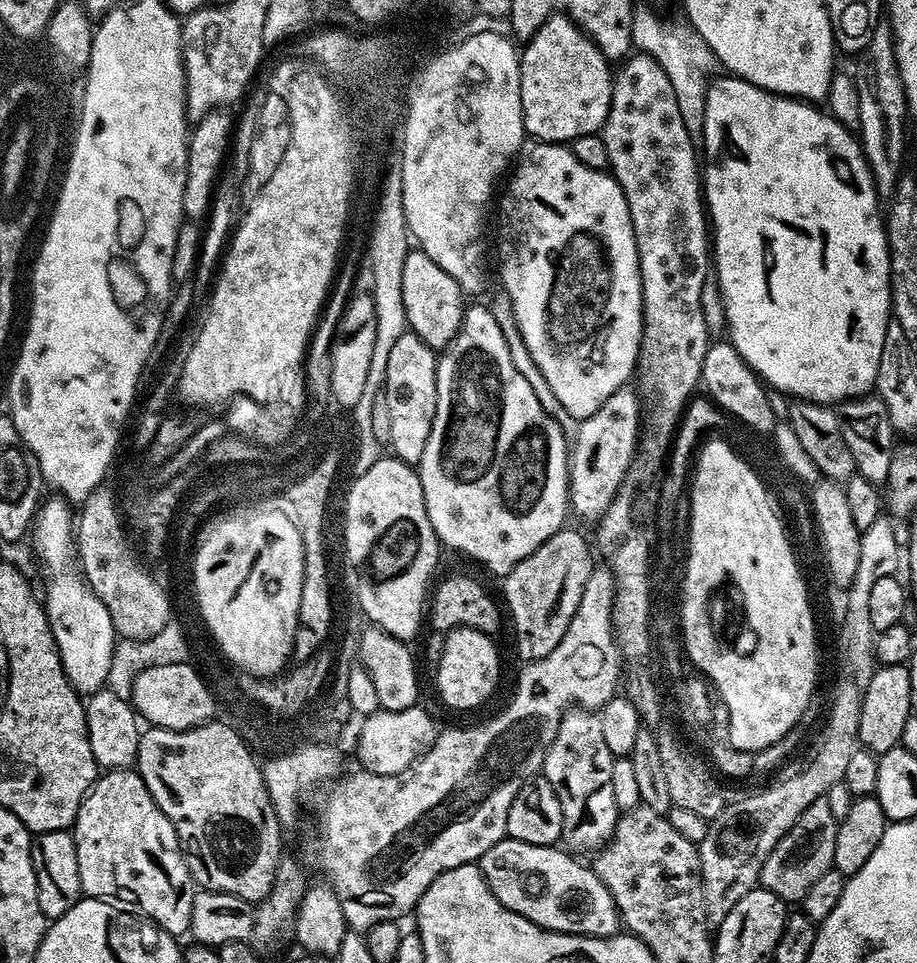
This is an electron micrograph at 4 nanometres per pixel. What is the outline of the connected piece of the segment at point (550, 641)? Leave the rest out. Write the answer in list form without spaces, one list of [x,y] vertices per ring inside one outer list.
[[[565,526],[546,538],[534,554],[522,558],[522,562],[518,562],[514,570],[503,577],[503,603],[507,615],[508,612],[512,615],[512,628],[516,631],[516,648],[520,651],[521,661],[540,660],[550,654],[558,642],[562,642],[562,634],[566,634],[566,626],[570,626],[570,618],[574,618],[574,610],[578,610],[582,592],[595,567],[589,539],[587,542],[571,526]]]

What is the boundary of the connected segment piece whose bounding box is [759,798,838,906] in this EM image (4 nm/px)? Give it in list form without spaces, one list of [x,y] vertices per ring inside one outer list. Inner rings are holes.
[[[821,798],[806,806],[798,822],[794,822],[794,826],[790,826],[790,830],[778,841],[774,850],[770,850],[760,871],[759,887],[778,894],[778,898],[782,898],[789,905],[796,906],[803,902],[810,886],[814,886],[814,882],[818,882],[822,874],[833,868],[837,823],[827,799]]]

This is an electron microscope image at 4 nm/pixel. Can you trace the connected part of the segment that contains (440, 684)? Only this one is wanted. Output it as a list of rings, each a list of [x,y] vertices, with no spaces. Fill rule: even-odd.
[[[456,628],[443,637],[440,665],[436,668],[436,688],[452,708],[476,708],[492,696],[500,680],[500,652],[491,635],[473,628]]]

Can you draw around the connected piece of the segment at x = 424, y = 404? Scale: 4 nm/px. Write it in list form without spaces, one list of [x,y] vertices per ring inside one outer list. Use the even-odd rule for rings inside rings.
[[[411,330],[404,331],[391,347],[387,359],[386,378],[382,394],[390,410],[390,438],[387,447],[391,455],[407,464],[419,465],[430,430],[434,426],[434,414],[438,410],[438,378],[436,377],[437,349],[426,346]]]

